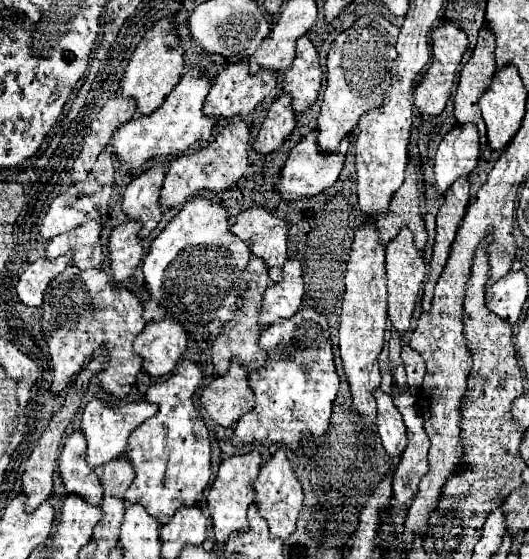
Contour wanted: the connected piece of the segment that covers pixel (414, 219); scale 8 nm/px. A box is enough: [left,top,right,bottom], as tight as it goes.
[376,165,426,251]

